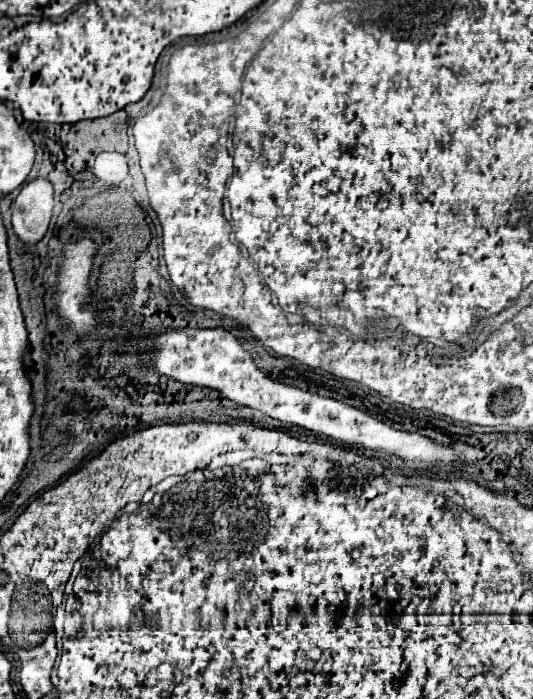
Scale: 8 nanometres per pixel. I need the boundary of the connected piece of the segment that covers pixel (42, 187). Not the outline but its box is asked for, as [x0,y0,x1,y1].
[12,178,54,244]

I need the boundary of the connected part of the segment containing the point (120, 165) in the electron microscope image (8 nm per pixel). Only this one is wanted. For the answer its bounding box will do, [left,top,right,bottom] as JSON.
[94,152,128,184]

